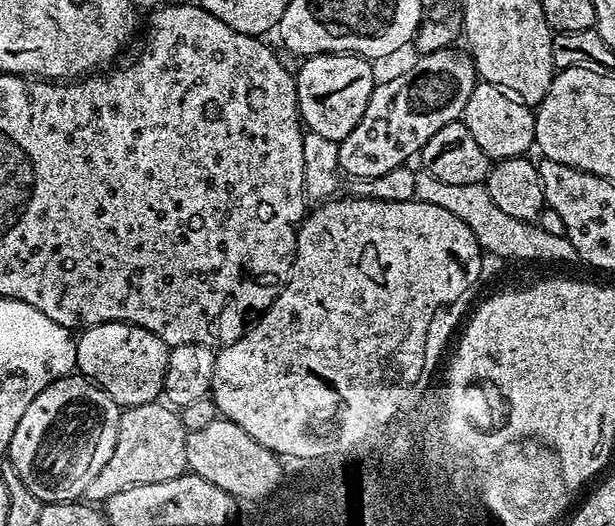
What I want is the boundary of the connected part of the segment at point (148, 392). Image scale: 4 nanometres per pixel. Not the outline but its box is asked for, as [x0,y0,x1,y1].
[76,321,169,407]

